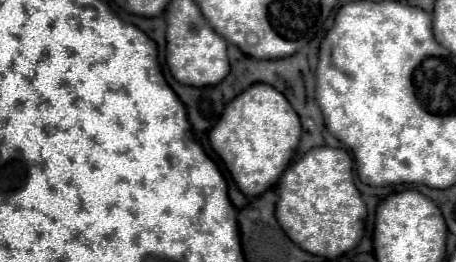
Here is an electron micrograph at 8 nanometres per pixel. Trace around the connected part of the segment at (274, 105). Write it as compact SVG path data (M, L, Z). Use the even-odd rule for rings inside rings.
M257 82L233 98L209 132L211 148L223 158L233 180L247 196L275 186L301 138L301 122L287 98L271 84Z

